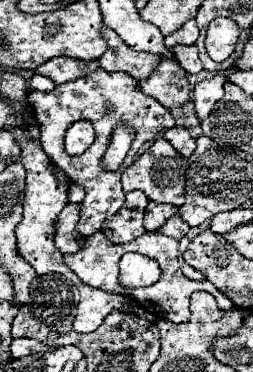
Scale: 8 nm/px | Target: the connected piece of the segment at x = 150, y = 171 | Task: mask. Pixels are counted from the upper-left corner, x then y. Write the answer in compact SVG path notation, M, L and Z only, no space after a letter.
M165 138L153 142L153 146L143 152L125 172L121 178L123 192L141 190L145 192L147 200L159 202L159 204L173 204L183 206L185 204L185 172L187 172L187 158L183 158Z

